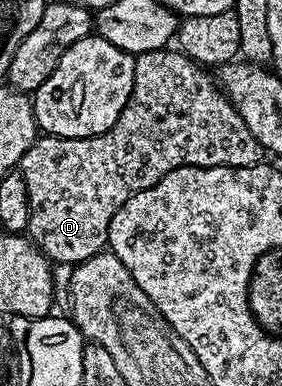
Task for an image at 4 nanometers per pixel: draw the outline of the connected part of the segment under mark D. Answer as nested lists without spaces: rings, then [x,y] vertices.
[[[164,49],[162,51],[150,51],[135,56],[135,76],[133,77],[133,93],[129,93],[129,101],[125,109],[121,109],[121,117],[105,133],[94,135],[88,139],[62,139],[56,135],[43,135],[36,138],[33,146],[19,158],[18,171],[25,177],[25,189],[29,189],[29,221],[26,234],[32,243],[47,256],[52,264],[72,263],[74,265],[85,262],[89,257],[99,254],[107,247],[107,234],[109,233],[109,221],[113,221],[113,213],[129,201],[136,191],[149,189],[153,184],[159,183],[161,177],[165,177],[173,169],[178,167],[252,167],[264,158],[265,152],[258,141],[249,133],[249,125],[241,121],[241,113],[227,100],[227,94],[219,87],[214,78],[211,79],[198,63],[184,55],[178,49]]]

